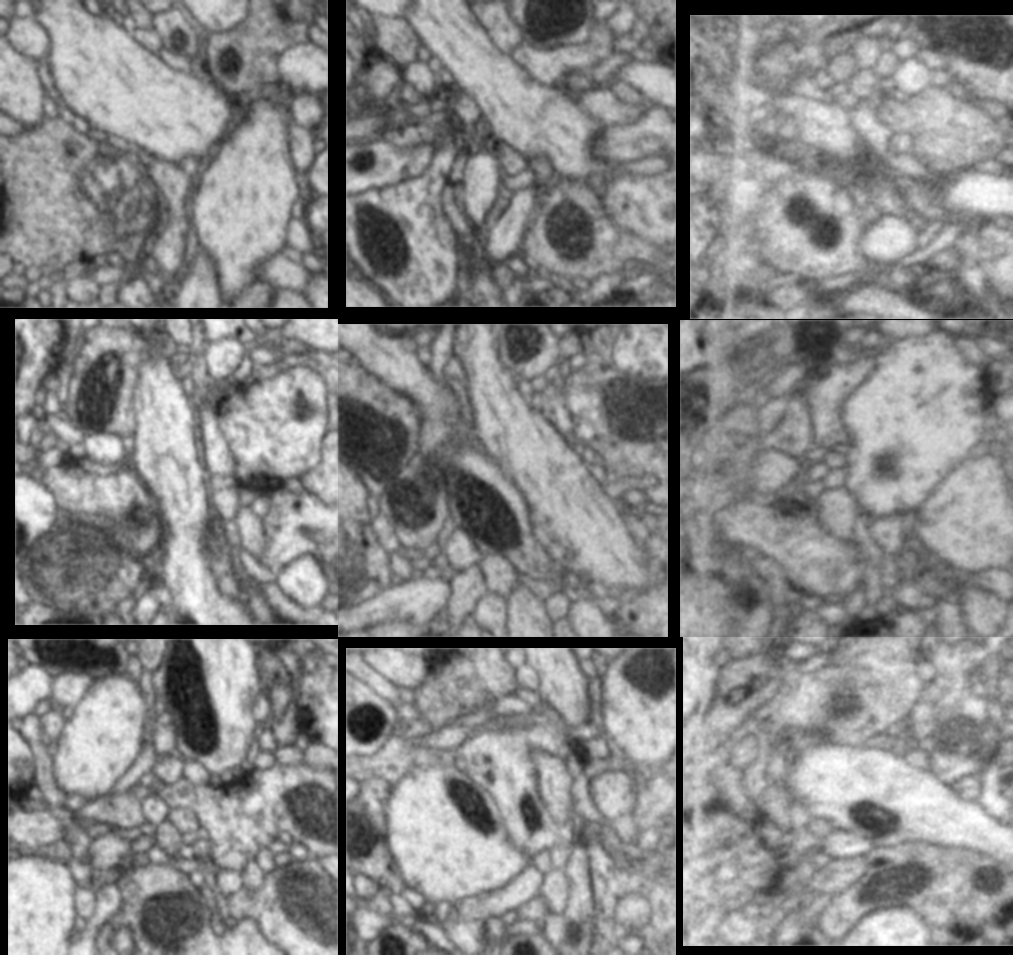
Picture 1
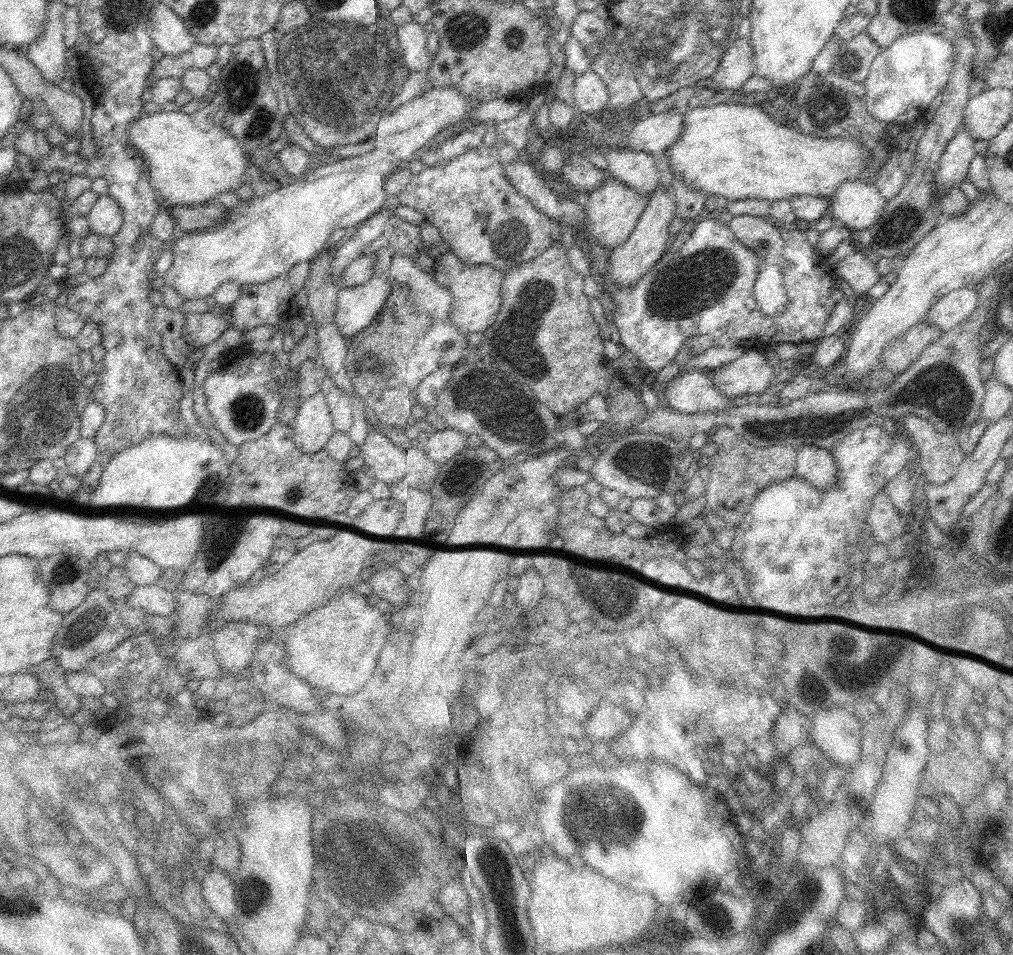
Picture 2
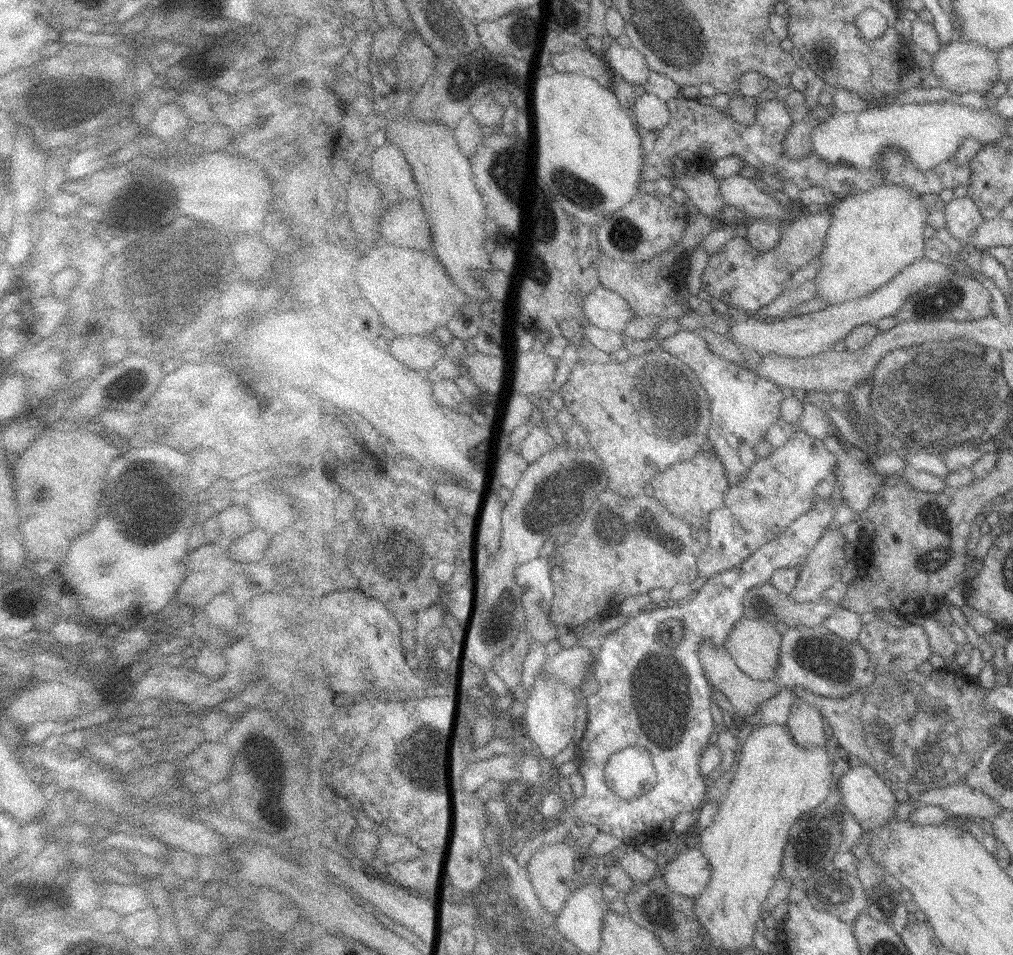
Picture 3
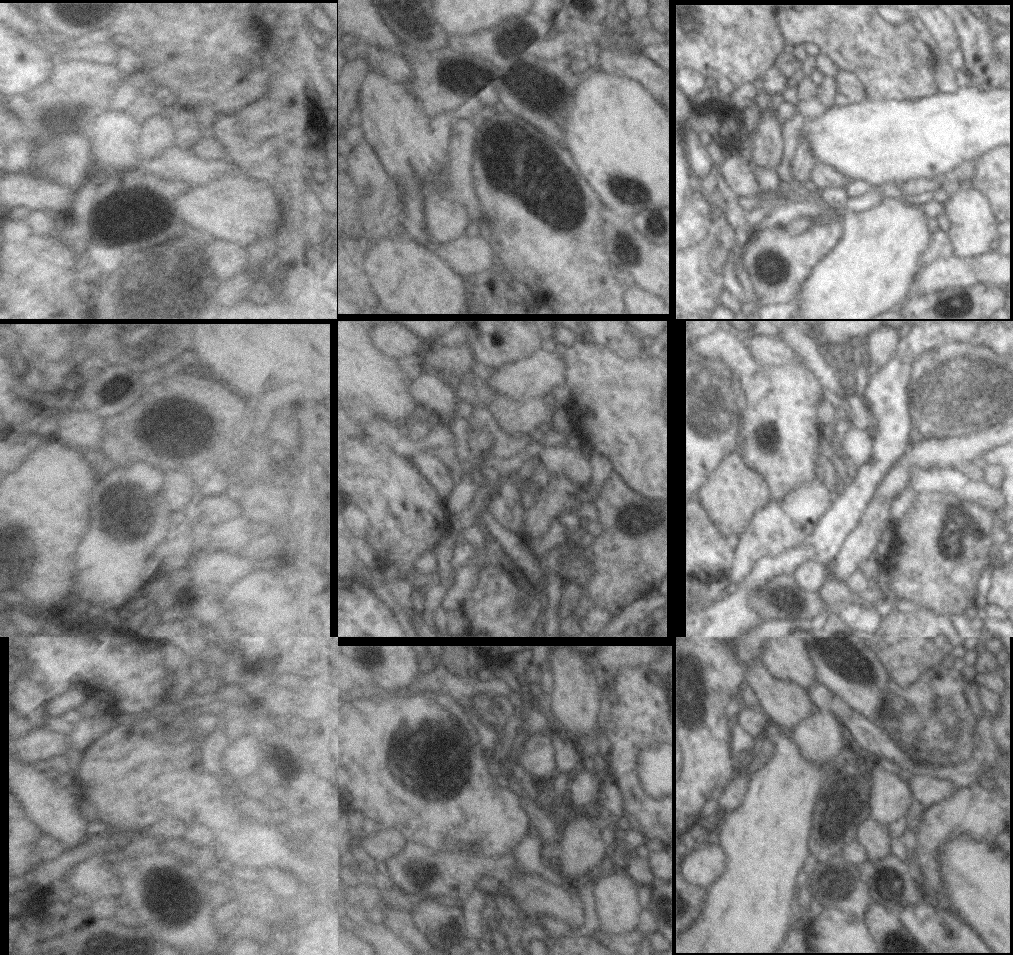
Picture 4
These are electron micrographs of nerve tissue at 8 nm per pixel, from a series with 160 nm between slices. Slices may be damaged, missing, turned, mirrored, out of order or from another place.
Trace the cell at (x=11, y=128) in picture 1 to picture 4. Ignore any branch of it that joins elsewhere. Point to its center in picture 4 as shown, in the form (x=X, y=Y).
(x=928, y=790)

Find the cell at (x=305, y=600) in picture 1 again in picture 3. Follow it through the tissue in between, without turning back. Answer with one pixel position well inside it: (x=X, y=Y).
(x=744, y=403)

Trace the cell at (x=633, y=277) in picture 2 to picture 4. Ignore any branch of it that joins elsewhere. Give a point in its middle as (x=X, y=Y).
(x=787, y=703)

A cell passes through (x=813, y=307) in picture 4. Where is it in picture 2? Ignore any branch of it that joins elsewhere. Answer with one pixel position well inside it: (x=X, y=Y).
(x=190, y=157)

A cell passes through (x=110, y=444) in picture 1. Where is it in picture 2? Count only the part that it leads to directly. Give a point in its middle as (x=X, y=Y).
(x=412, y=36)

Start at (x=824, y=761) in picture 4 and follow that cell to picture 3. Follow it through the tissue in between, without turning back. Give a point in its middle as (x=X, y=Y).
(x=807, y=724)

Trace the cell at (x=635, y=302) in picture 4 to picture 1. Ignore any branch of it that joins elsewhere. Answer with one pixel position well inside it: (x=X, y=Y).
(x=408, y=670)

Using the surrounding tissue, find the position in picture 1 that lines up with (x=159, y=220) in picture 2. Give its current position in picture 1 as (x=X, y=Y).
(x=167, y=756)

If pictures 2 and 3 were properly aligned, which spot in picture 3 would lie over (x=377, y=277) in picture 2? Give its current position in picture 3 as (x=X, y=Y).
(x=730, y=387)

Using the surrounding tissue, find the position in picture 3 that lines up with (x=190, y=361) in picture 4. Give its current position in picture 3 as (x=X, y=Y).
(x=213, y=346)

